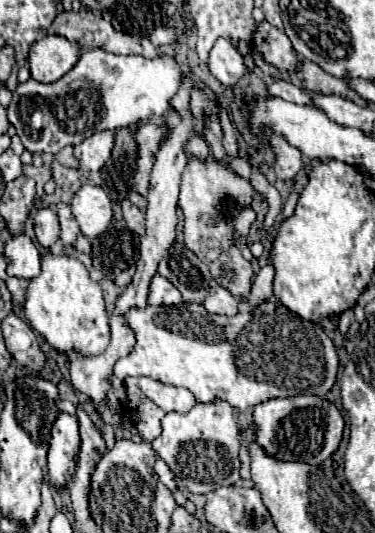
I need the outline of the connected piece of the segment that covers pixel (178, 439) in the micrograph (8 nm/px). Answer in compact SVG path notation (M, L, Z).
M224 399L196 403L188 413L168 413L162 419L160 437L156 437L150 445L156 455L170 467L176 481L194 495L206 495L216 487L234 485L240 481L238 423L234 409L224 403Z

